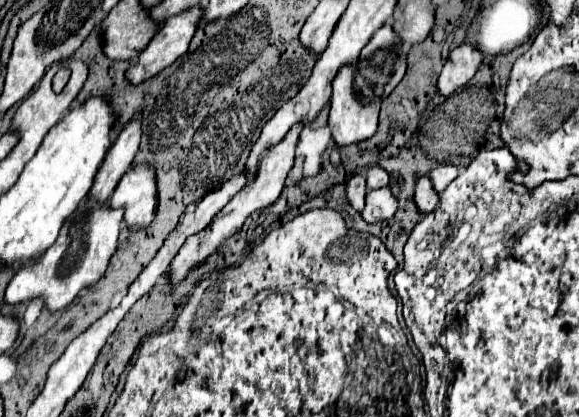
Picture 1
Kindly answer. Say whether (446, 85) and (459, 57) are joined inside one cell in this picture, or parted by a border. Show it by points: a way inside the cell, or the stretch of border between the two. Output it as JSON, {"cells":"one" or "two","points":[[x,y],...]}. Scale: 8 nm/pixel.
{"cells":"one","points":[[456,73]]}

